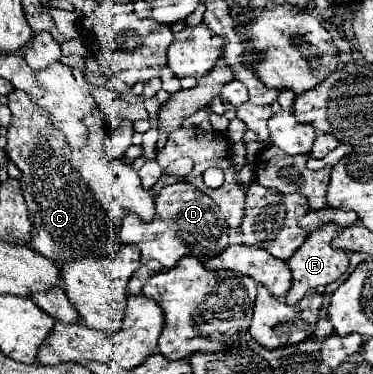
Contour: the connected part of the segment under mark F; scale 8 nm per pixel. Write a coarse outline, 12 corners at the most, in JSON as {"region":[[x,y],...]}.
{"region":[[335,224],[311,232],[287,262],[289,306],[307,290],[339,280],[347,252],[333,250]]}

